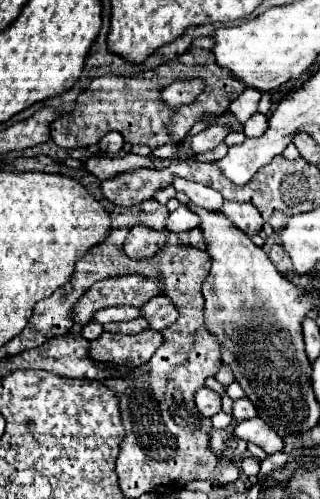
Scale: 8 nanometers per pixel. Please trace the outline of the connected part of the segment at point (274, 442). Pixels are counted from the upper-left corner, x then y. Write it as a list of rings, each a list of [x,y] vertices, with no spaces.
[[[258,417],[256,419],[240,421],[236,425],[236,437],[258,445],[266,453],[278,453],[284,447],[284,439],[272,427],[268,427],[262,419],[258,419]]]

